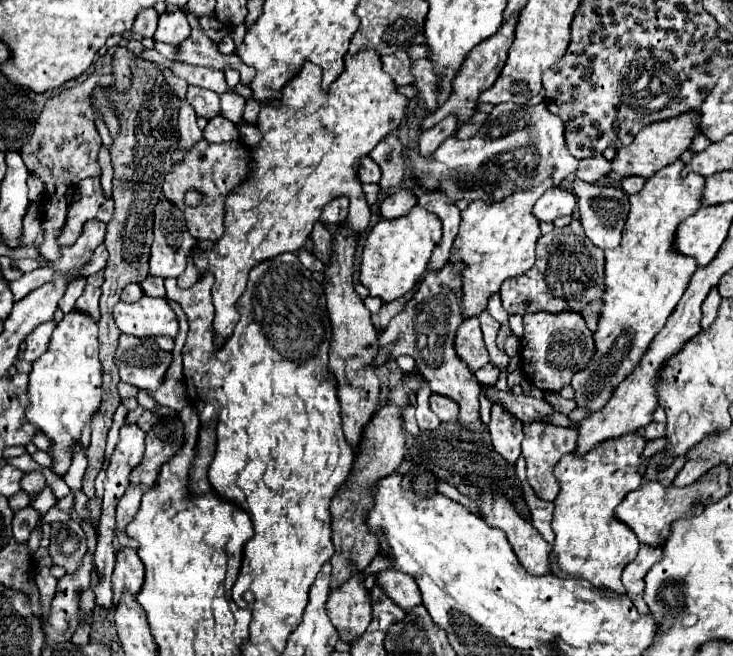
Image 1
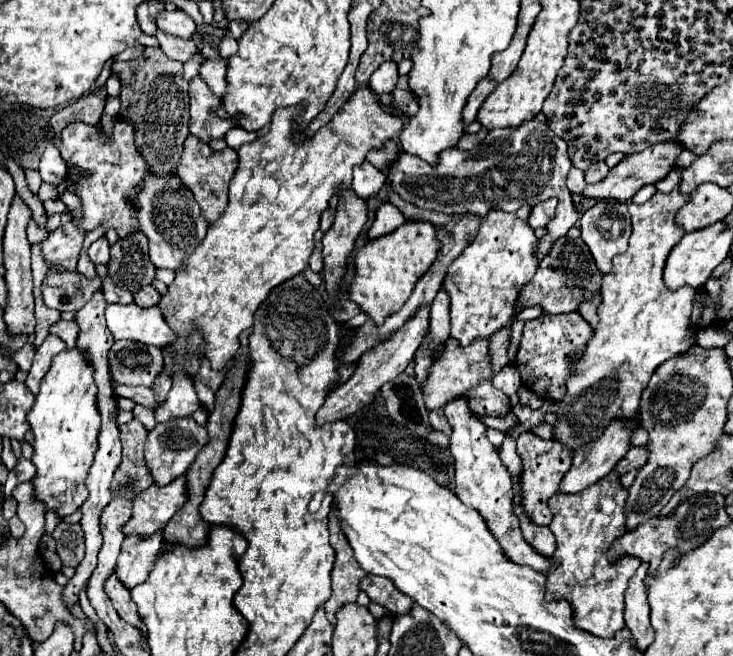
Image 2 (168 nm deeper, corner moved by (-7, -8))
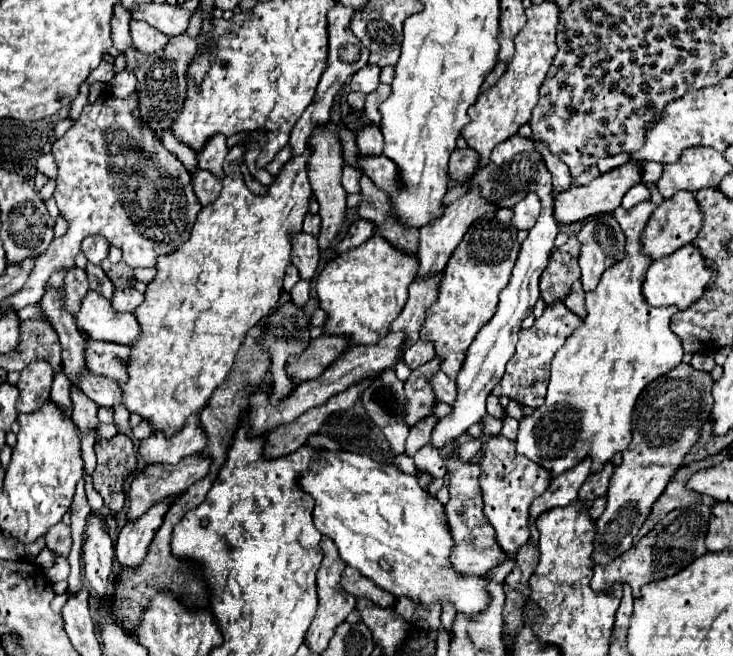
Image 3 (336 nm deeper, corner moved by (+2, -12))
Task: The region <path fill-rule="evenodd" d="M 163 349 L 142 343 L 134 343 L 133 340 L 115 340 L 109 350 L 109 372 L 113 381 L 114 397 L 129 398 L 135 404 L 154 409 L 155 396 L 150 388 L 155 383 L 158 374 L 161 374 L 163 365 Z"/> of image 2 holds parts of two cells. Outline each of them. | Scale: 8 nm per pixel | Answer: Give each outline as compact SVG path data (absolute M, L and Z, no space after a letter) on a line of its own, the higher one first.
M115 340L109 350L109 372L115 385L147 386L161 374L163 349L133 340Z
M113 385L114 397L129 398L135 404L154 409L155 396L153 390L147 386Z

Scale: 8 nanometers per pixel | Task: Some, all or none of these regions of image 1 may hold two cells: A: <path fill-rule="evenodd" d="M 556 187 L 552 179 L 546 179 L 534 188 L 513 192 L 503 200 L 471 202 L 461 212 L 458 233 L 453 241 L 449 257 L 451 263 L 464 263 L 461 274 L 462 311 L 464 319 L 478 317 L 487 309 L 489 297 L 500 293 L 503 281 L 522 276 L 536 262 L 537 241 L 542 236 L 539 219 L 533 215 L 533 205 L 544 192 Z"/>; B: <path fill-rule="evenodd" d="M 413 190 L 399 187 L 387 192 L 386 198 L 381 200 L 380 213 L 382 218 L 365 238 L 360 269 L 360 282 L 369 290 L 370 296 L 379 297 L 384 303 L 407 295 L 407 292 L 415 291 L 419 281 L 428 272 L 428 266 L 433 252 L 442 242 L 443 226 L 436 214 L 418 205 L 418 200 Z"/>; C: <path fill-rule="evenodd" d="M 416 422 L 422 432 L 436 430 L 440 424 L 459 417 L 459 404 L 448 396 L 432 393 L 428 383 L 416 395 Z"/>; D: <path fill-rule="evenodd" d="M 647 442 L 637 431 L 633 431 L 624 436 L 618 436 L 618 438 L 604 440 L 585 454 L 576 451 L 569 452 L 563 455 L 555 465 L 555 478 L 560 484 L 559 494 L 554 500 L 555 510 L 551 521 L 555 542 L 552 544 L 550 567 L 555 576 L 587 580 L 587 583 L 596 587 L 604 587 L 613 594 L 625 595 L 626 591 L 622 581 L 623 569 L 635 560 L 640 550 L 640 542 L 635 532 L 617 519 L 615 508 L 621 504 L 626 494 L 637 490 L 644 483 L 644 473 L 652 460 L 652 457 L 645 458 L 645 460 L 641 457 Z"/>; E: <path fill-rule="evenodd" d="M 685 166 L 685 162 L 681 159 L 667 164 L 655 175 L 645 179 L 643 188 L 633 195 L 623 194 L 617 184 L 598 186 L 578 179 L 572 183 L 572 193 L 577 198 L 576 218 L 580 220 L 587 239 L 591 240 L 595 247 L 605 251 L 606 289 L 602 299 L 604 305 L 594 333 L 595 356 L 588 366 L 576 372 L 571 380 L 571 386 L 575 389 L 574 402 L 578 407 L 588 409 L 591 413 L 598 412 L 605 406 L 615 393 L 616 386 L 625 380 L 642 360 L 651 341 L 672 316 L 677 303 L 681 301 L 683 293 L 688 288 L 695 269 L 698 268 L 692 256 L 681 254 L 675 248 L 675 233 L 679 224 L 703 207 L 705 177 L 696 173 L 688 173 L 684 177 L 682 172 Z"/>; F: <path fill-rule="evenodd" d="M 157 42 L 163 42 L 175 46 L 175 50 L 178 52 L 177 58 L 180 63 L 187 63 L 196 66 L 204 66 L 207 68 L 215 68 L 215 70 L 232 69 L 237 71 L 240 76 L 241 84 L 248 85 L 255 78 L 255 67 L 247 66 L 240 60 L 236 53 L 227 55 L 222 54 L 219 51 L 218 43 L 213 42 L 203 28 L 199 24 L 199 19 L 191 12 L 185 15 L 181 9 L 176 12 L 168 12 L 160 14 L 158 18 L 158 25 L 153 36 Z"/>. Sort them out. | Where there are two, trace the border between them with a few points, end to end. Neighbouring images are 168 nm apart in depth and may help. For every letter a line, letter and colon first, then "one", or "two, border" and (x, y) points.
A: one
B: two, border (417, 205), (399, 217), (383, 219)
C: two, border (432, 393), (429, 396), (430, 409), (442, 422)
D: one
E: two, border (629, 195), (627, 198), (629, 209), (620, 239), (614, 247), (608, 248), (605, 251)
F: two, border (186, 15), (185, 17), (190, 28), (189, 34), (175, 47)

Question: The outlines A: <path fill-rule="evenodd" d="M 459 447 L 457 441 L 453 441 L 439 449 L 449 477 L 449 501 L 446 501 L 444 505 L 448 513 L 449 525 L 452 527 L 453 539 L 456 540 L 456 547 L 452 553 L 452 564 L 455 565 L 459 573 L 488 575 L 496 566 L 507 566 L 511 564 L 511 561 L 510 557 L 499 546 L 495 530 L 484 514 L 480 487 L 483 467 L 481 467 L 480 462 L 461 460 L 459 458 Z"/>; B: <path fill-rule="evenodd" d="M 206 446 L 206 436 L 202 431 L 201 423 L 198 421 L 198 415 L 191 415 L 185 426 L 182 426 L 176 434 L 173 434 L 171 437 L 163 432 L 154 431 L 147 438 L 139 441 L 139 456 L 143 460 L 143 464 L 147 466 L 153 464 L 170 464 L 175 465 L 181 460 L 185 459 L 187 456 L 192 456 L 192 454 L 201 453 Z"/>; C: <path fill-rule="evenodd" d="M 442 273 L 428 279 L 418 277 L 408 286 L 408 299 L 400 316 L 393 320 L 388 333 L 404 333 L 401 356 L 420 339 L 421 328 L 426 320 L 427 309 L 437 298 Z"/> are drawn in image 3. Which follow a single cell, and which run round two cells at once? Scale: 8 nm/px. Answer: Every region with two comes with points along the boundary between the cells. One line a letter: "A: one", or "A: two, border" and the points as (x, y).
A: one
B: one
C: one

